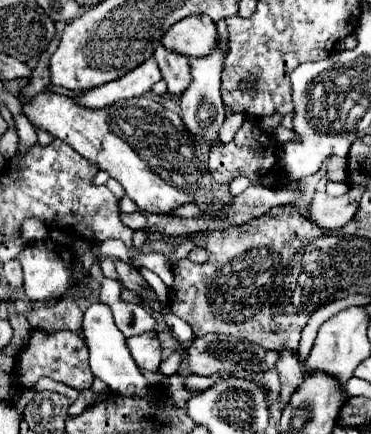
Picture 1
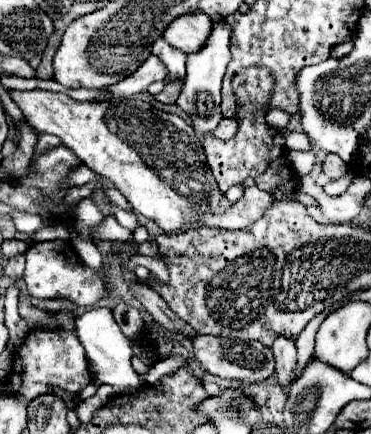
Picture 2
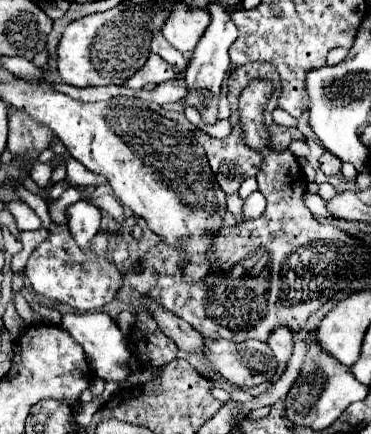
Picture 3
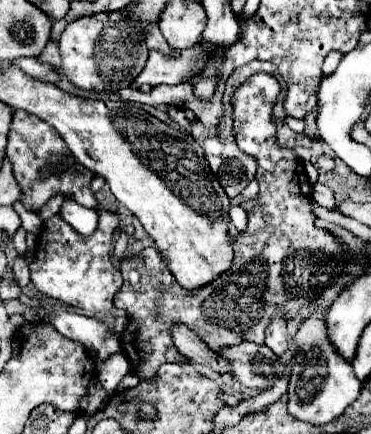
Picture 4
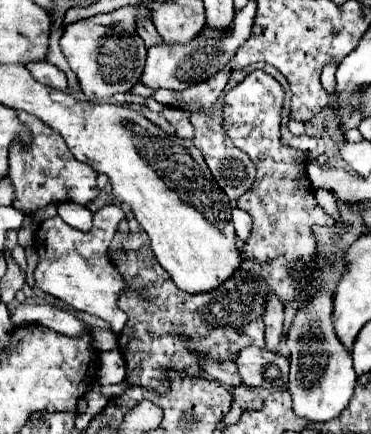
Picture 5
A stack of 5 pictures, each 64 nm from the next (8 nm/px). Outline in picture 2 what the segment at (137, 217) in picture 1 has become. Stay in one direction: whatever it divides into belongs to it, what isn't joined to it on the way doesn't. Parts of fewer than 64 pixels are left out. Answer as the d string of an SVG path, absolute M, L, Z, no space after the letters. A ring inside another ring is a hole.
M110 202L110 214L116 216L116 218L120 220L120 224L122 224L124 228L128 228L128 230L134 230L134 228L138 226L138 220L136 220L136 216L134 216L132 212L126 212L126 210L118 208L118 206L112 204L112 202Z

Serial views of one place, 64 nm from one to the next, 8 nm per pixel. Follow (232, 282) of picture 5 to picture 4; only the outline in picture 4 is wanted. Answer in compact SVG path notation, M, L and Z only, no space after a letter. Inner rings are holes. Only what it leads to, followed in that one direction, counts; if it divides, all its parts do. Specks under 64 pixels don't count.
M258 72L252 74L244 84L240 84L232 94L232 108L234 108L234 138L240 150L256 158L258 172L255 179L259 184L258 197L255 204L240 205L248 215L248 230L244 234L238 234L232 238L234 246L234 264L228 272L224 272L214 282L206 284L198 290L184 290L174 280L172 272L162 262L156 248L144 248L132 258L124 258L120 262L120 272L124 276L124 284L120 292L114 298L116 308L124 308L128 312L128 326L120 334L122 352L128 356L132 364L132 372L140 380L152 380L156 378L158 368L164 362L180 362L180 352L174 346L170 326L172 324L186 324L190 330L194 330L202 342L212 352L218 352L226 346L236 346L242 342L256 342L264 344L264 330L270 324L274 314L288 314L288 312L300 312L306 306L312 306L320 298L320 290L324 288L324 282L332 282L340 276L342 270L342 256L344 248L340 242L326 230L320 230L314 226L314 212L312 212L312 184L300 184L300 180L308 180L304 172L302 160L294 154L292 148L282 148L276 144L276 124L272 120L272 108L276 104L276 98L280 94L280 84L272 74Z

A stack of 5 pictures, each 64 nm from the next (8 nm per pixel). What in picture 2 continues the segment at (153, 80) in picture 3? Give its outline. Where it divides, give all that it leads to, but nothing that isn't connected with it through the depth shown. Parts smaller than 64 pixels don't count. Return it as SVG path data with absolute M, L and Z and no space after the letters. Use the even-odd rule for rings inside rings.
M152 54L132 76L128 76L126 80L122 80L120 84L114 84L110 88L110 96L134 96L134 94L142 94L142 92L146 92L146 88L152 82L166 80L166 78L168 78L168 68L164 68L164 64L160 62L160 58Z

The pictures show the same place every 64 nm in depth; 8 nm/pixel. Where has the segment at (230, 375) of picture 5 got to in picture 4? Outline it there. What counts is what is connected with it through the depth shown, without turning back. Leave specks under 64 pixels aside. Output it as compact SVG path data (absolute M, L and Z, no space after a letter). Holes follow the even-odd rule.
M178 324L178 326L172 326L170 330L172 330L172 338L174 338L176 348L188 360L204 364L216 374L232 374L232 372L228 372L228 362L220 360L212 350L208 350L208 346L198 338L198 334L192 332L188 326Z

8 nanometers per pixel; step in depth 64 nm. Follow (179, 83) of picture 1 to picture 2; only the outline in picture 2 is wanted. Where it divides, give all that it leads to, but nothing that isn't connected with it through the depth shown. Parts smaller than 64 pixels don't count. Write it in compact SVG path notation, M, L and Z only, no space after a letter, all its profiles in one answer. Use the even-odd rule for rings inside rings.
M164 38L156 40L152 46L152 54L156 54L170 70L170 80L184 80L184 54L172 48Z

